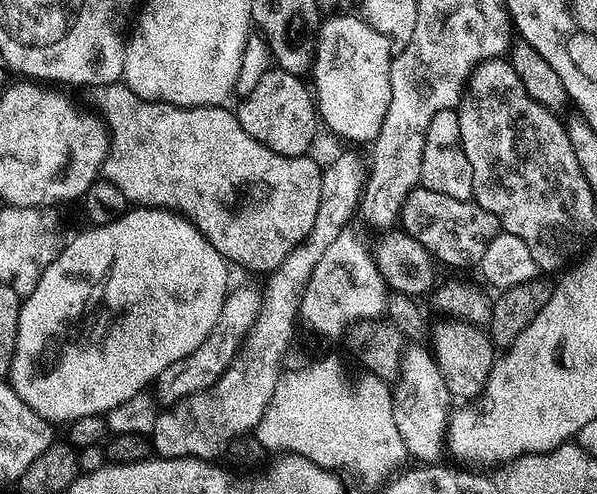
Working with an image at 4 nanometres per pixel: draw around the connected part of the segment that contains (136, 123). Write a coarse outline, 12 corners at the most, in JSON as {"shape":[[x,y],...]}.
{"shape":[[95,87],[101,175],[275,272],[310,233],[322,168],[226,106]]}

